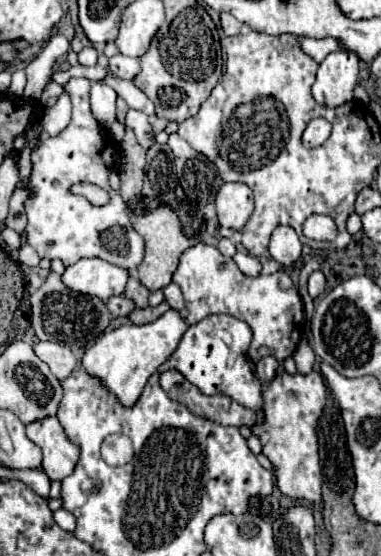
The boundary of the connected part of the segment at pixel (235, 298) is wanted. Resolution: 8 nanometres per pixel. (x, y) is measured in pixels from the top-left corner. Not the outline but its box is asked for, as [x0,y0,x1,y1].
[173,244,303,362]

